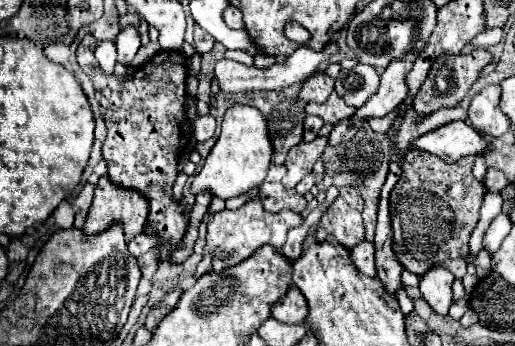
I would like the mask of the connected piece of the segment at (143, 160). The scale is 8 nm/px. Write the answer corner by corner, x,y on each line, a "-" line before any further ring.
86,33
84,39
78,45
78,65
82,67
82,71
92,79
96,91
101,94
100,105
103,109
103,120
106,125
106,141
104,141
104,159
108,161
108,177
114,185
122,187
122,189
134,189
140,195
144,195
148,199
150,211
148,211
148,221
146,221
146,233
154,233
158,237
158,251
166,249
170,257
170,253
180,245
186,227
188,227
188,213
182,209
180,203
174,201
174,193
172,193
172,185
176,181
176,165
178,165
178,157
180,153
186,149
186,145
190,143
190,121
184,115
184,101
186,101
186,77
188,77
188,63
186,63
186,55
182,55
180,51
160,51
152,57
152,61
144,63
140,69
136,69
136,73
126,75
126,77
118,77
116,73
104,73
94,57
94,49
96,49
96,39
94,35

